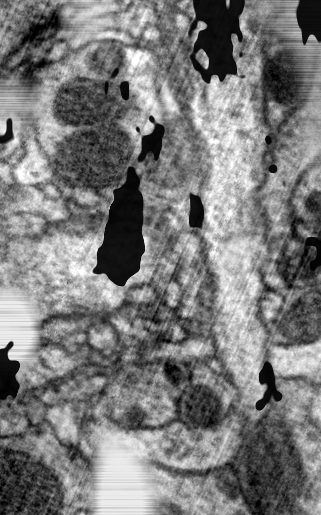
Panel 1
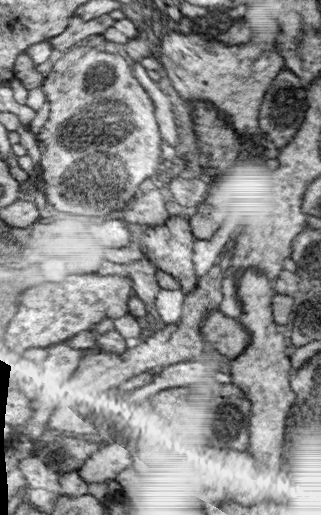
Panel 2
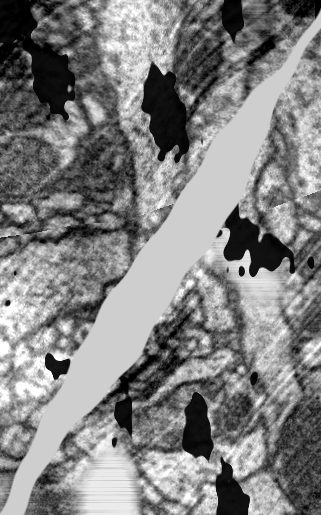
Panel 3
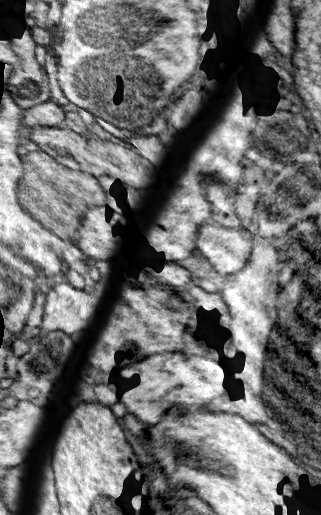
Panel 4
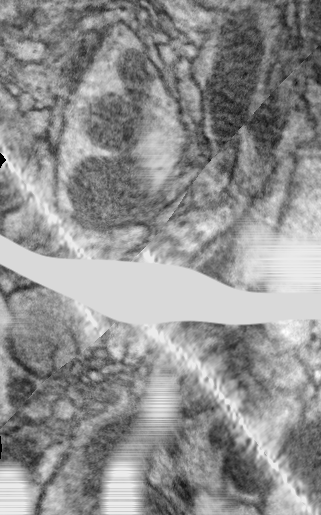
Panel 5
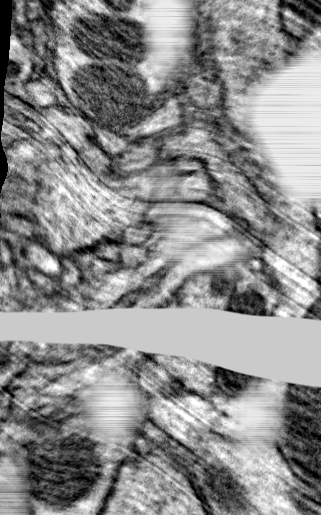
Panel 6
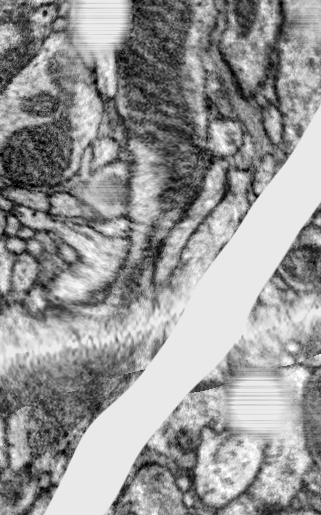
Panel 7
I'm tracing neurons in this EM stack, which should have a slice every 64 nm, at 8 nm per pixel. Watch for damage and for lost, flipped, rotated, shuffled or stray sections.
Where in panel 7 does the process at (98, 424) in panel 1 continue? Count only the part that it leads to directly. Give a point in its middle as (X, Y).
(228, 462)

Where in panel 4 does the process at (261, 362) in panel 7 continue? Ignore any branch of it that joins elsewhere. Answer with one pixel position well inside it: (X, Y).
(225, 250)

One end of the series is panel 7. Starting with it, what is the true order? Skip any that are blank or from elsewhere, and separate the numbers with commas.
7, 5, 4, 2, 6, 3, 1

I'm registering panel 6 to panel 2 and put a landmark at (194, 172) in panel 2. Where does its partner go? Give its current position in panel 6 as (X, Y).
(211, 70)

